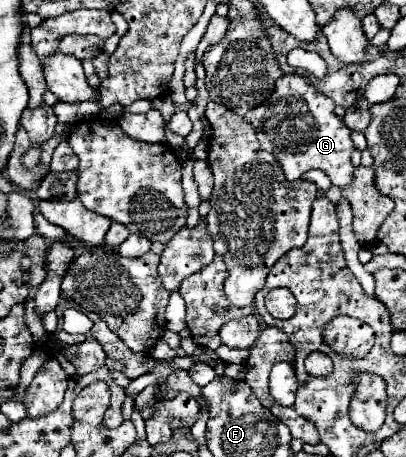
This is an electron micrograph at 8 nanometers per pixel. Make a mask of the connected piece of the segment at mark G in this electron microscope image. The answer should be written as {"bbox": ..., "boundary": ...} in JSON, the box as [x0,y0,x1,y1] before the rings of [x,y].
{"bbox":[244,74,354,186],"boundary":[[[296,74],[278,78],[272,96],[258,108],[252,108],[244,118],[254,126],[262,150],[276,156],[290,182],[300,180],[302,174],[312,168],[324,170],[334,186],[346,186],[352,180],[354,166],[350,154],[354,152],[354,146],[350,130],[334,114],[334,102],[318,92],[308,78]]]}

